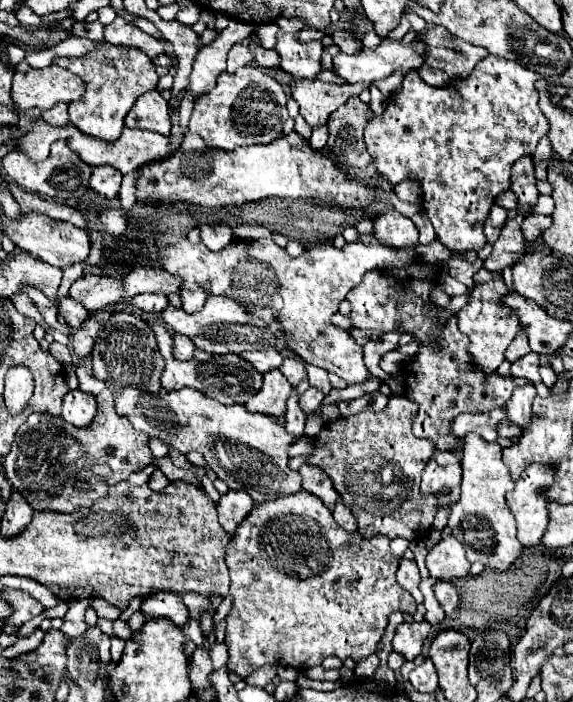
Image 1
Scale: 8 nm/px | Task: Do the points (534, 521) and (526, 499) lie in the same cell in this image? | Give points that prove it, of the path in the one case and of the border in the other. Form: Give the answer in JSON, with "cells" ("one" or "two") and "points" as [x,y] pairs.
{"cells":"one","points":[[530,508]]}

